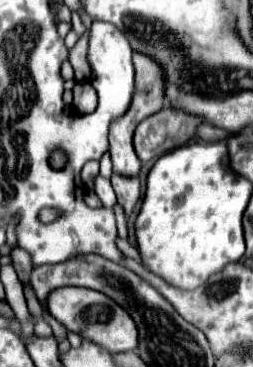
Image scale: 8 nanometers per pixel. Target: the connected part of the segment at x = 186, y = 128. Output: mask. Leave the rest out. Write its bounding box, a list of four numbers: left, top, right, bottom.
[133,107,203,161]

